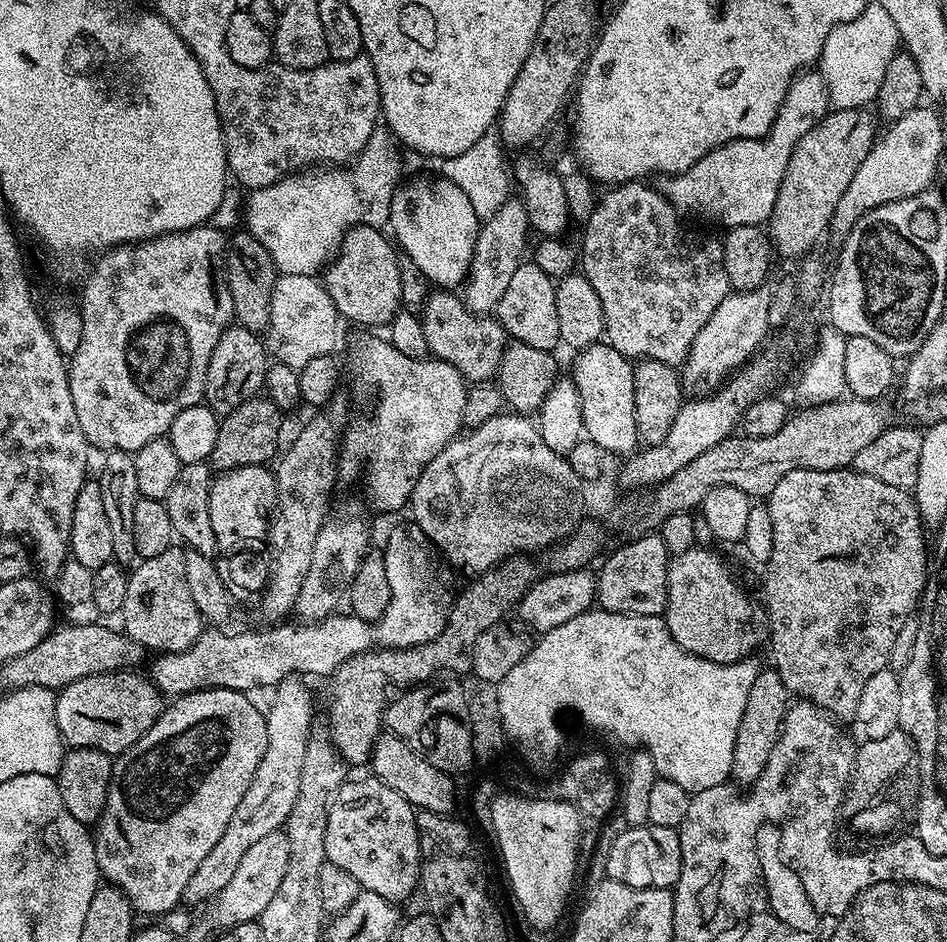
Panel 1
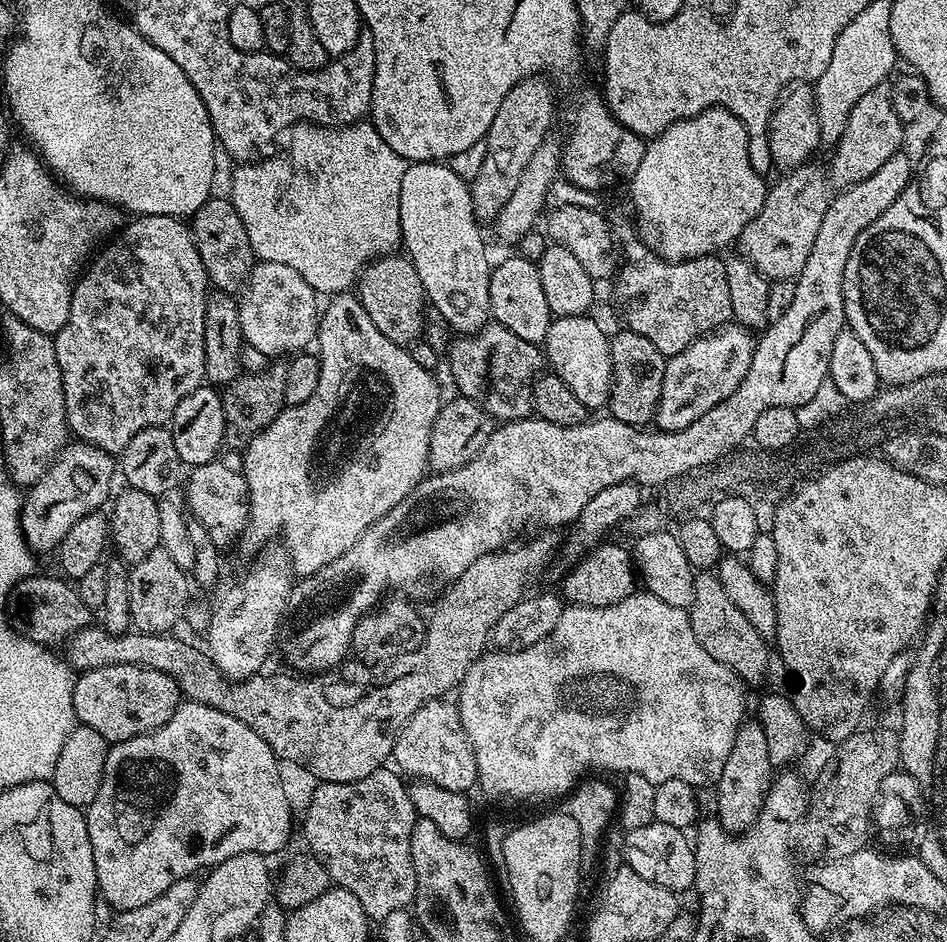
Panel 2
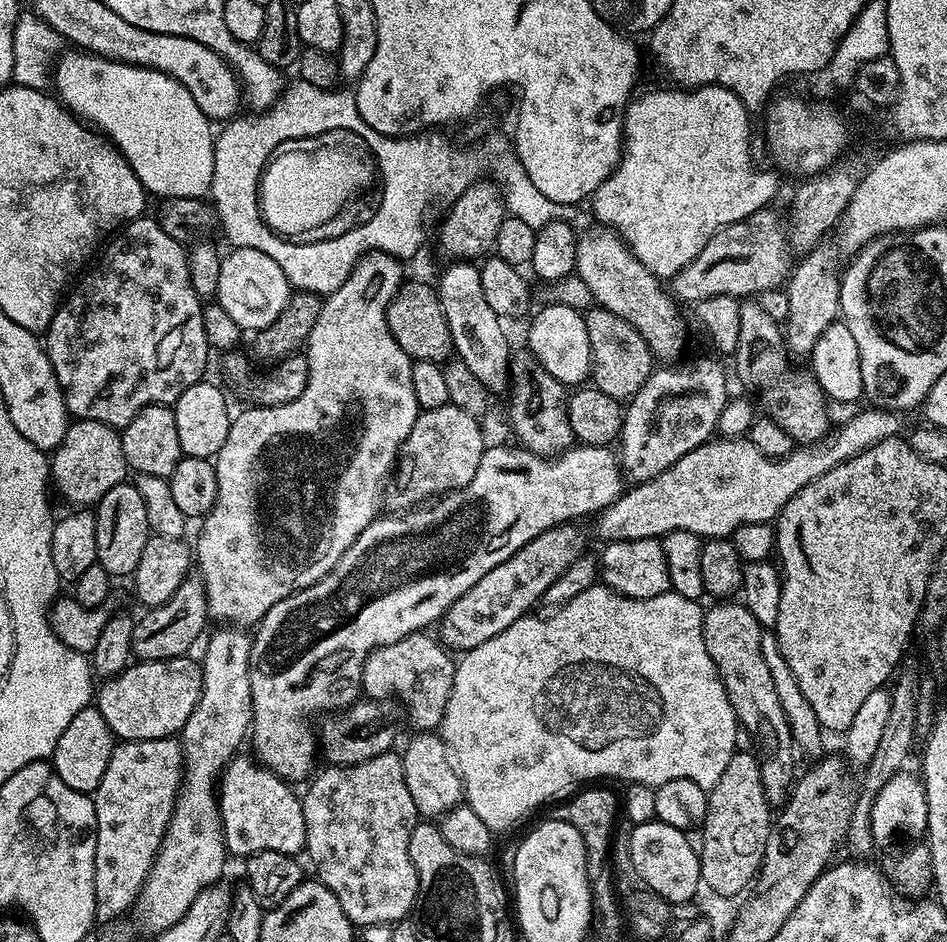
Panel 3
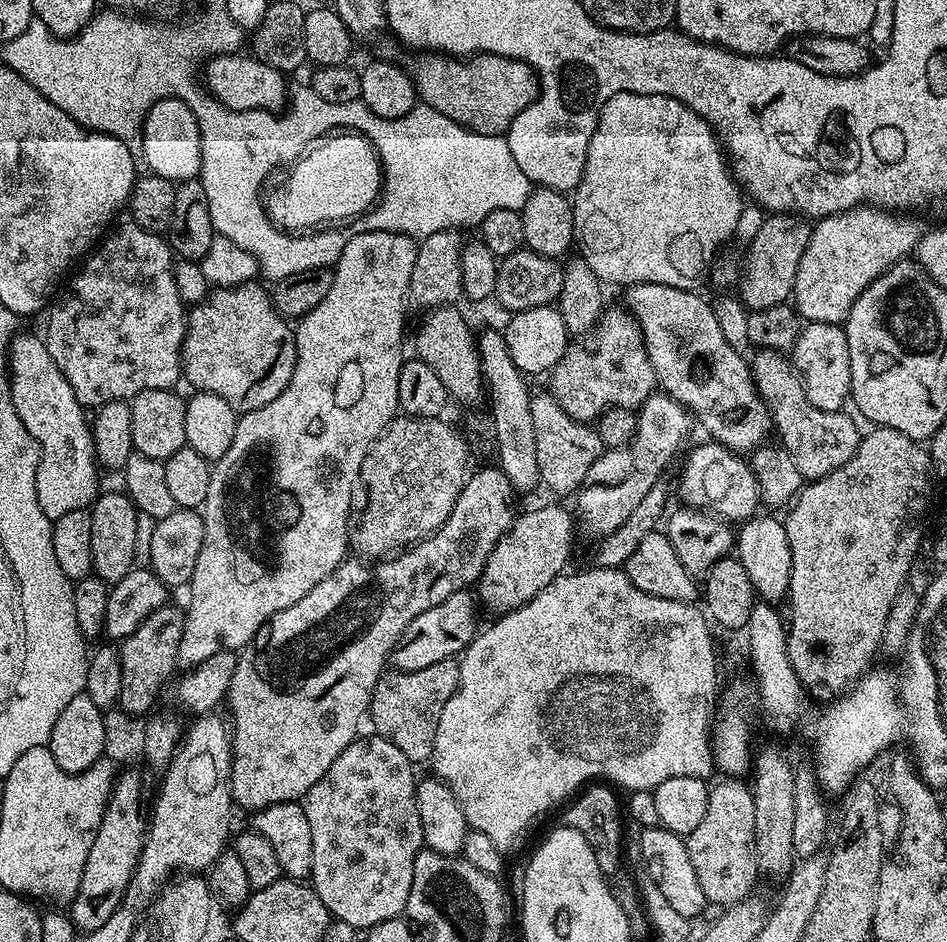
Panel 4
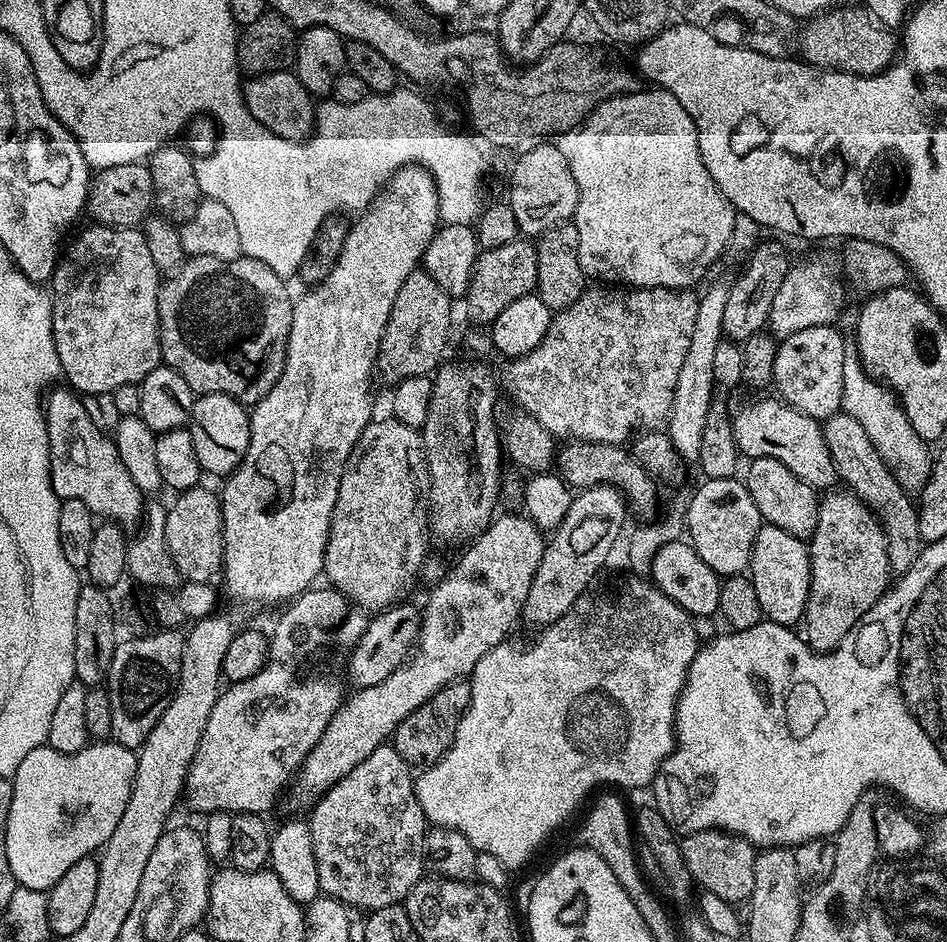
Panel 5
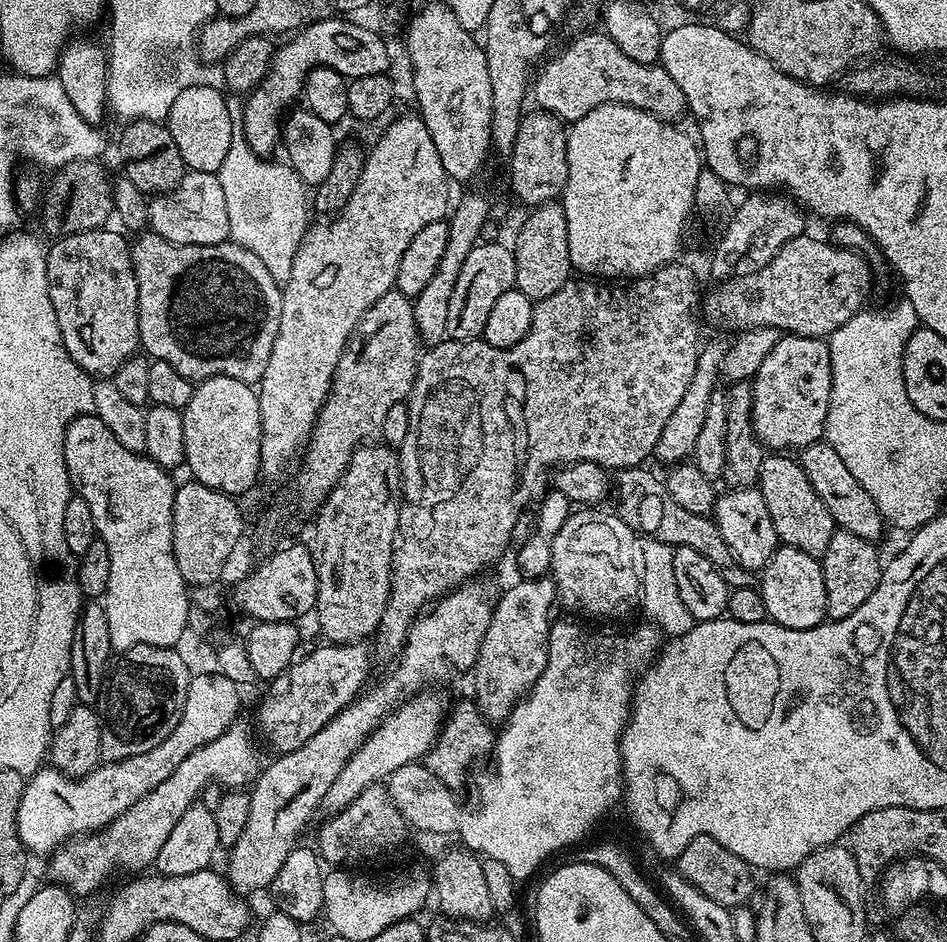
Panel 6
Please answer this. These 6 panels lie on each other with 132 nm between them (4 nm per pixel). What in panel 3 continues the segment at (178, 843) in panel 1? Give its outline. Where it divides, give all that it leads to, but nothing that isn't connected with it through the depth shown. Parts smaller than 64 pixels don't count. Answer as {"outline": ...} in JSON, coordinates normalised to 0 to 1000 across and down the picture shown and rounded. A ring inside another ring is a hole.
{"outline":[[[186,783],[176,786],[132,786],[124,789],[122,795],[116,800],[116,813],[112,813],[112,822],[108,822],[108,830],[103,830],[99,842],[101,850],[101,906],[99,907],[99,953],[101,954],[101,975],[106,979],[122,979],[128,976],[131,967],[138,965],[148,952],[150,941],[163,919],[163,911],[169,901],[171,890],[177,880],[182,861],[186,855],[186,843],[190,840],[192,816],[194,814],[194,795],[191,787]],[[250,801],[232,826],[230,848],[237,899],[246,910],[261,911],[269,904],[289,902],[303,909],[322,903],[323,873],[318,846],[308,842],[309,833],[291,824],[265,801]]]}

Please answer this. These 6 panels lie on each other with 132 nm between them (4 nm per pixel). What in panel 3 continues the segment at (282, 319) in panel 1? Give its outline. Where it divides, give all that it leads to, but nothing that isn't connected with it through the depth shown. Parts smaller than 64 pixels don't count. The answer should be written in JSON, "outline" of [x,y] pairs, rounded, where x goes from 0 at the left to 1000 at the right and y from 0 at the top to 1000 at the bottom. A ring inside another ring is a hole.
{"outline":[[[245,263],[242,269],[232,277],[227,322],[232,323],[256,350],[262,351],[263,348],[263,354],[273,354],[276,348],[285,346],[285,342],[298,333],[310,307],[302,291],[298,291],[298,282],[294,282],[285,270],[263,263]]]}

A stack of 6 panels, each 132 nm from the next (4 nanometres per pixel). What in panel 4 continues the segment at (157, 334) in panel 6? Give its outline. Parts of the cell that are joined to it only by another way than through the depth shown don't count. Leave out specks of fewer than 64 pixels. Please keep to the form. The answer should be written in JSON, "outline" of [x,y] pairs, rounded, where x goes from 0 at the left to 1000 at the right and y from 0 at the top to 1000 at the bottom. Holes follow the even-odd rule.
{"outline":[[[275,299],[251,301],[248,306],[225,305],[214,321],[202,324],[190,368],[190,390],[193,402],[200,403],[207,416],[221,416],[230,418],[230,423],[239,423],[250,439],[272,435],[289,427],[289,423],[302,414],[312,387],[313,355],[309,345],[293,331],[284,307],[279,307]]]}

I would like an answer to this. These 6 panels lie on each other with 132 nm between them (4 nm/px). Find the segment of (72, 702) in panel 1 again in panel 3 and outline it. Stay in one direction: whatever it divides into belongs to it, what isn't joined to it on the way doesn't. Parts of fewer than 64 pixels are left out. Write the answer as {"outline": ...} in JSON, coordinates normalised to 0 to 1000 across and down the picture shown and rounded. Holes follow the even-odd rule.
{"outline":[[[202,695],[181,696],[177,701],[148,701],[136,704],[124,718],[111,721],[105,727],[99,739],[99,751],[112,762],[112,771],[116,771],[119,781],[132,786],[176,786],[193,778],[201,758],[205,758],[205,749],[209,749],[209,741],[213,737],[214,708],[203,702]]]}

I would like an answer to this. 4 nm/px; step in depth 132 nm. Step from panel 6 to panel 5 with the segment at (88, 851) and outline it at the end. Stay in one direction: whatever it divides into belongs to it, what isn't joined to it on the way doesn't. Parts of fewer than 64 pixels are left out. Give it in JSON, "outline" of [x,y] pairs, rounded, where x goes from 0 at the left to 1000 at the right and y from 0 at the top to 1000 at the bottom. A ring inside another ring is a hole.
{"outline":[[[331,622],[325,627],[314,633],[299,646],[300,651],[296,654],[296,659],[288,665],[285,670],[285,678],[283,680],[283,695],[279,705],[272,711],[272,715],[268,715],[264,720],[260,720],[250,726],[242,725],[240,729],[233,734],[232,739],[226,745],[226,754],[222,754],[222,762],[218,765],[218,775],[213,775],[213,788],[209,788],[209,796],[203,806],[203,812],[199,818],[199,830],[196,833],[196,854],[212,864],[221,864],[223,862],[234,861],[248,864],[250,862],[272,862],[283,864],[283,861],[291,854],[291,848],[309,831],[310,825],[321,811],[321,807],[327,800],[327,796],[332,796],[332,792],[336,788],[336,783],[340,783],[340,779],[344,775],[344,771],[348,771],[348,764],[358,754],[360,747],[365,742],[365,734],[363,735],[364,723],[361,719],[365,713],[367,695],[372,692],[372,687],[382,677],[382,673],[389,667],[390,655],[386,653],[383,644],[377,643],[369,634],[361,628],[356,628],[350,622]]]}

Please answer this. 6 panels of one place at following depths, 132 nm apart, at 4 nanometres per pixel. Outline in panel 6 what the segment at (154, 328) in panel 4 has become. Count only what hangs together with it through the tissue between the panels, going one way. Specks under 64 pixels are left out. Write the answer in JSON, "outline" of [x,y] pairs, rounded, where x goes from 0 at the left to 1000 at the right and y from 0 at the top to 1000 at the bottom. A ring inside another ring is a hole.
{"outline":[[[111,240],[64,251],[59,259],[50,264],[49,299],[52,300],[53,321],[60,334],[63,362],[74,376],[74,380],[87,394],[98,401],[116,401],[148,369],[146,355],[146,299],[141,295],[137,259],[132,247],[117,246]]]}

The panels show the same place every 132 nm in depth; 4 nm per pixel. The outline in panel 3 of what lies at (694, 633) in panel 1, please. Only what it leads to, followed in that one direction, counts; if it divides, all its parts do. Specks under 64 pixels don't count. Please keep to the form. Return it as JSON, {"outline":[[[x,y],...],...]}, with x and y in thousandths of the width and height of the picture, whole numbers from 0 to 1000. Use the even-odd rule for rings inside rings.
{"outline":[[[756,639],[743,652],[743,680],[746,682],[746,694],[754,703],[758,715],[765,725],[767,737],[771,741],[771,749],[775,749],[777,762],[782,774],[790,776],[790,781],[796,789],[803,790],[800,806],[805,817],[805,834],[809,841],[812,855],[824,856],[829,852],[834,838],[838,832],[836,818],[841,815],[838,801],[838,791],[835,781],[834,768],[830,764],[829,755],[822,745],[820,731],[813,717],[812,708],[809,707],[808,700],[805,699],[805,675],[803,659],[794,651],[793,644],[785,639]]]}

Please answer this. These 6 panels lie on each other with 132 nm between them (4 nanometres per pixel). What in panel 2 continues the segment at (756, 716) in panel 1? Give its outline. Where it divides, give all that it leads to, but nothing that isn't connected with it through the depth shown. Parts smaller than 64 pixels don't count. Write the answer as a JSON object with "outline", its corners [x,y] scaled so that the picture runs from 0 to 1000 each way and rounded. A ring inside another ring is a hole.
{"outline":[[[798,762],[787,763],[777,779],[777,787],[771,796],[771,805],[767,805],[767,813],[762,813],[762,822],[756,828],[755,869],[767,882],[774,885],[784,885],[793,879],[795,873],[807,855],[811,837],[817,827],[817,814],[810,795],[809,780]]]}

